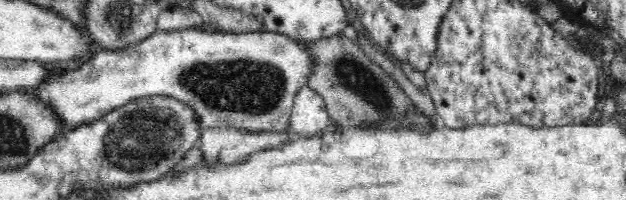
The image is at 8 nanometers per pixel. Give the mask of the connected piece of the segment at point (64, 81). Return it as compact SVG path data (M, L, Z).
M208 27L153 33L136 44L97 52L81 66L68 64L59 73L49 77L46 75L35 87L24 91L45 104L65 131L87 125L108 111L137 98L156 96L173 98L189 106L202 128L228 128L248 134L290 131L296 94L307 86L316 66L306 41L266 28L241 34L211 30Z

